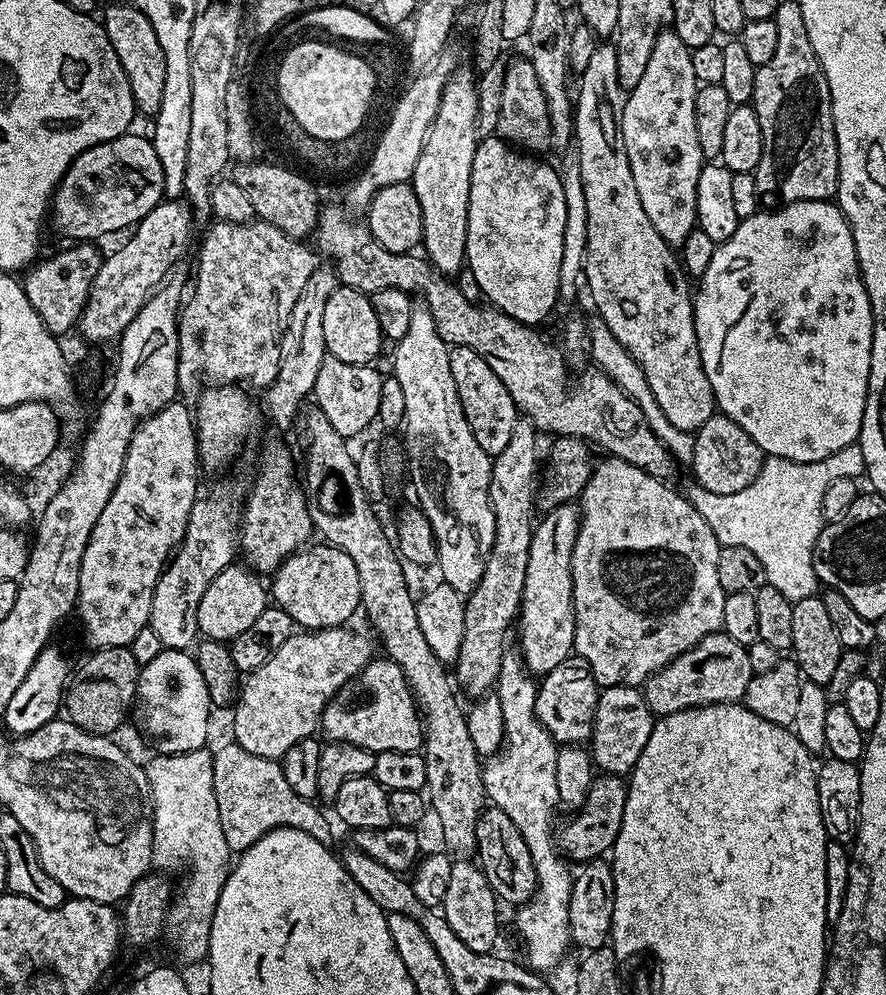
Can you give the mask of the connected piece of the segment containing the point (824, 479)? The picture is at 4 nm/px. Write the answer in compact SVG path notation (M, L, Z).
M859 443L846 446L838 450L838 454L830 454L830 458L822 458L818 462L794 462L790 458L768 456L762 470L746 490L738 490L738 494L710 494L705 488L692 486L686 492L689 502L706 518L710 530L714 530L714 538L725 548L730 546L746 546L758 562L762 562L762 570L767 583L774 586L774 590L782 590L782 594L791 601L810 598L817 595L818 581L814 574L814 546L818 542L818 534L826 523L822 514L822 498L830 482L843 476L860 478L865 475L864 459Z

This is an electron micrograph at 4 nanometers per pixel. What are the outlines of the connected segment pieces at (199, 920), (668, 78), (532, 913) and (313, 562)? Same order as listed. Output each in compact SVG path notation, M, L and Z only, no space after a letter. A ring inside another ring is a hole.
M207 747L190 750L182 756L153 755L153 760L146 764L148 785L152 791L152 863L157 869L185 868L188 877L184 885L178 888L178 895L173 899L168 913L167 927L172 932L172 944L176 952L188 964L196 964L205 959L210 942L210 926L222 886L230 871L230 851L222 834L218 803L214 794L213 753Z
M665 30L658 34L654 50L650 54L650 63L646 65L638 86L634 86L627 93L624 108L620 112L622 142L630 158L630 170L634 174L634 186L638 186L638 199L642 202L642 210L646 210L646 218L650 218L654 230L658 230L664 241L673 246L684 244L696 227L698 176L706 163L702 146L698 146L698 130L694 126L694 98L697 87L692 49L686 46L686 42L682 42L682 38L678 38L676 32Z
M505 651L504 657L500 660L500 673L496 679L494 685L494 694L502 702L502 718L504 719L504 744L500 747L499 752L495 756L489 756L483 761L482 771L484 774L484 794L485 797L495 807L506 810L506 814L514 822L514 826L518 826L518 831L522 833L522 838L526 842L526 847L530 849L530 858L534 858L534 870L536 871L536 895L532 899L527 900L526 903L519 905L515 909L516 912L516 932L520 935L520 940L524 943L524 956L523 959L526 961L527 967L535 970L540 974L548 974L551 968L556 968L564 960L564 955L567 954L568 948L572 944L571 932L570 932L570 896L571 888L574 879L574 872L568 869L570 867L569 861L566 859L563 852L558 847L557 837L554 835L554 828L552 832L552 823L556 820L556 808L561 807L560 799L558 798L558 785L556 784L554 775L554 762L556 761L556 749L558 743L546 730L546 726L539 721L538 717L535 716L535 696L537 691L537 681L534 679L531 672L528 671L524 666L524 661L520 659L519 655L515 651Z
M316 542L293 552L281 562L271 580L270 596L275 607L284 610L292 619L293 625L304 630L347 625L348 619L362 608L358 566L354 566L354 561L347 554L342 554L342 550L333 548L330 544Z

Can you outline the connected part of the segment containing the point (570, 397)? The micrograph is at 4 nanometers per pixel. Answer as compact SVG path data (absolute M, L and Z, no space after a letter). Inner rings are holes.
M336 204L330 205L329 208L328 205L321 207L320 221L316 223L314 241L316 240L315 247L320 256L329 256L333 260L329 261L334 265L337 281L343 287L353 288L365 294L393 288L415 294L417 297L420 295L419 299L427 304L430 314L434 314L434 326L438 326L438 334L441 338L449 346L470 346L470 350L482 354L482 358L486 358L486 362L490 365L490 370L494 370L494 374L502 378L502 386L510 390L510 398L516 403L517 409L536 427L537 433L549 432L549 437L552 438L573 436L576 439L585 440L596 448L597 446L605 448L608 451L605 453L609 457L630 462L646 470L646 474L662 481L667 481L668 476L675 474L678 464L667 446L655 436L649 423L646 422L646 415L642 414L638 405L613 382L607 373L601 370L584 372L577 384L564 388L564 383L568 380L568 372L564 369L565 353L557 345L556 349L550 341L543 340L536 333L539 331L535 327L518 322L494 307L481 306L479 303L467 301L462 291L456 288L455 283L449 277L441 276L423 255L386 250L382 242L372 237L372 232L367 226L363 223L355 224L351 220L353 217L343 207L341 208Z

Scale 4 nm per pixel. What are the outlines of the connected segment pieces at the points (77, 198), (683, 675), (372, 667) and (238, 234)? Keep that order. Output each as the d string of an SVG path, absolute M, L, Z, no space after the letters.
M132 135L82 150L60 179L52 195L50 224L52 220L53 226L68 239L65 241L96 242L107 232L131 229L165 199L162 162L158 162L151 139Z
M723 630L712 632L682 655L675 656L644 681L642 693L649 710L656 718L678 714L707 704L734 704L743 701L746 686L754 673L747 648L734 642Z
M373 658L353 680L346 682L324 707L318 725L329 741L350 742L371 752L402 750L415 752L423 745L424 730L416 700L395 662Z
M256 218L246 224L221 220L213 225L200 244L200 253L196 256L196 277L193 280L191 277L190 291L180 305L178 389L183 395L185 392L192 397L201 391L205 382L212 386L264 386L271 381L280 364L278 345L284 337L290 310L294 310L294 302L298 302L298 294L302 294L302 286L306 286L306 278L310 278L318 266L317 253L311 247L308 249L307 243L293 240L278 230L278 226L265 220Z

